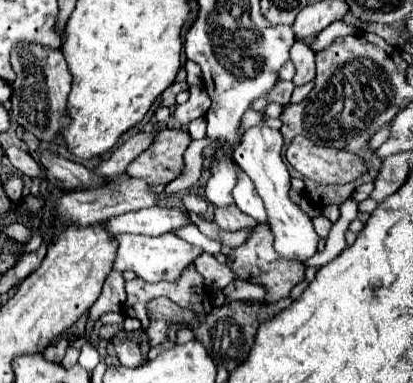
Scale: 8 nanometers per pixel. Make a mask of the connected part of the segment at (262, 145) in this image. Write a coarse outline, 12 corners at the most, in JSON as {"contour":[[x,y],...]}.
{"contour":[[258,124],[234,148],[284,258],[318,252],[312,218],[288,196],[280,130]]}

